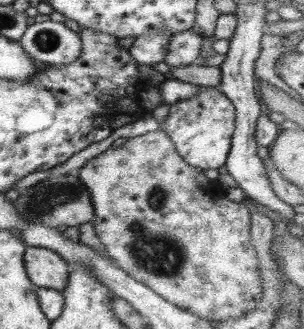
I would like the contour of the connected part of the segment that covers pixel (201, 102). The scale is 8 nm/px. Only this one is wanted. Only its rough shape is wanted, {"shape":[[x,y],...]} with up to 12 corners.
{"shape":[[216,88],[167,106],[160,124],[179,157],[225,164],[235,110]]}

